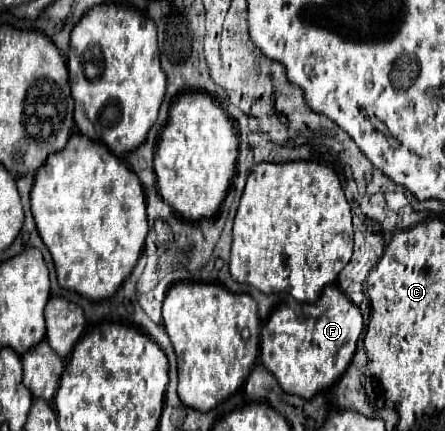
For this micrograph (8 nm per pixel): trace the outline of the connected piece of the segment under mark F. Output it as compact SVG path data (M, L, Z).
M328 285L316 303L300 303L294 297L288 297L272 311L260 335L260 359L286 393L314 397L340 379L352 361L360 333L360 309L356 309L336 285Z

